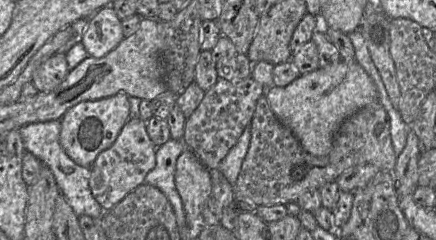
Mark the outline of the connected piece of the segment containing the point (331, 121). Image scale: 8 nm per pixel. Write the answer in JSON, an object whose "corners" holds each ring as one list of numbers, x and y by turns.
{"corners":[[340,60,300,75,285,87,266,89,268,104,276,118,291,130,306,152,317,157,330,153,335,134,346,118,378,101,376,85,356,60]]}

